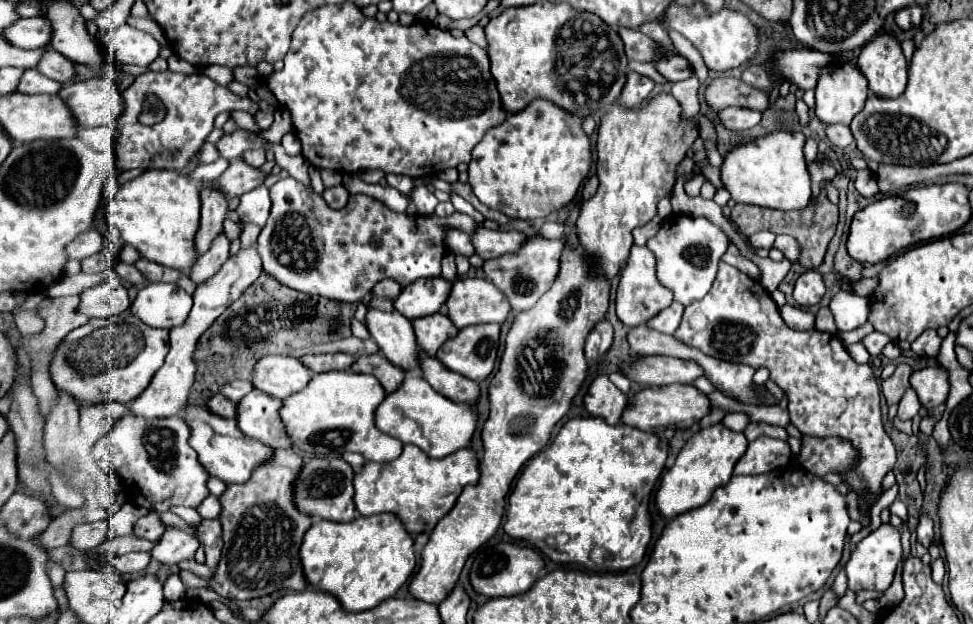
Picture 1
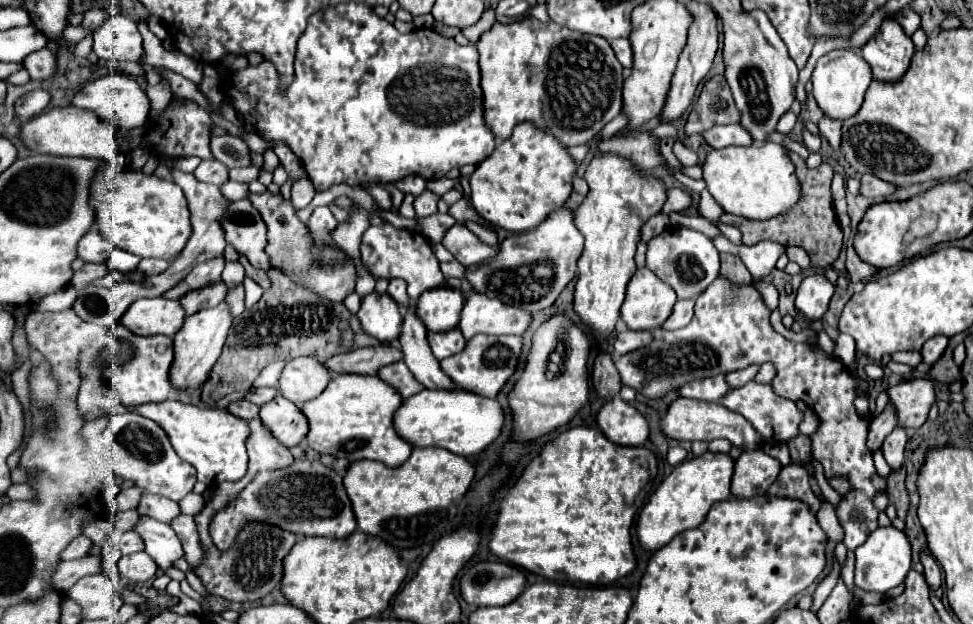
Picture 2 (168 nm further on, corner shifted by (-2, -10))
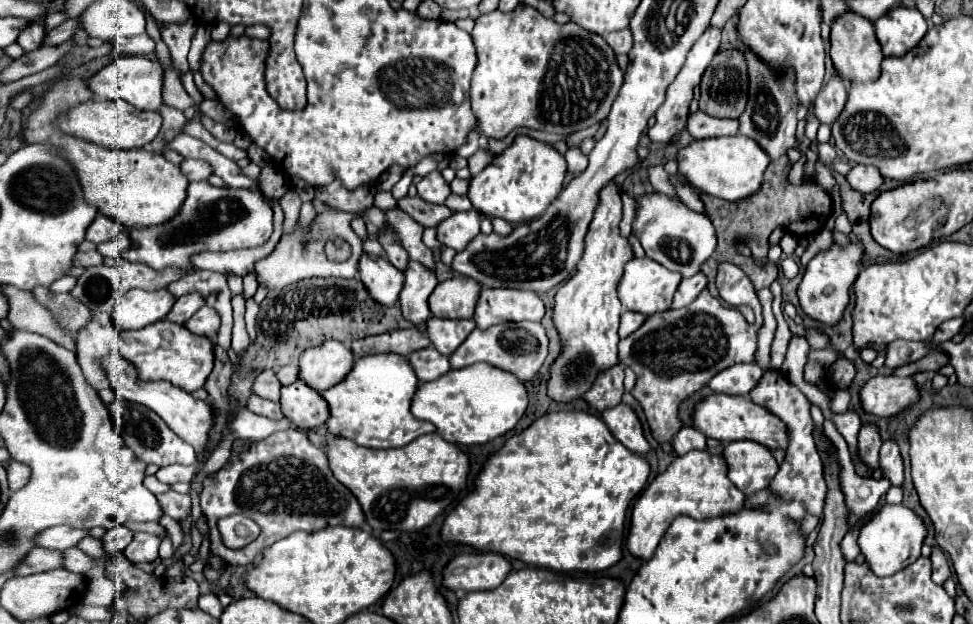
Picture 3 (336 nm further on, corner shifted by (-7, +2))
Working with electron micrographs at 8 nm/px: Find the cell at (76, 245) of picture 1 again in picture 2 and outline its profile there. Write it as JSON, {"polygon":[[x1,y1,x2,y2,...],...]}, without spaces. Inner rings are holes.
{"polygon":[[90,230,78,244,78,258,84,262,106,262,112,250,114,244,110,244,110,240,106,240,98,230]]}

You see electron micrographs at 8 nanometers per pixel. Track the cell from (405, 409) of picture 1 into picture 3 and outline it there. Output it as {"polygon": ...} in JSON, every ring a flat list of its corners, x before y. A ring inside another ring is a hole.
{"polygon":[[471,364,451,370,439,380,423,382,411,402,411,412,419,420,427,420,437,428,437,434,451,444,485,444,509,432,527,408,527,390,513,374,491,364]]}

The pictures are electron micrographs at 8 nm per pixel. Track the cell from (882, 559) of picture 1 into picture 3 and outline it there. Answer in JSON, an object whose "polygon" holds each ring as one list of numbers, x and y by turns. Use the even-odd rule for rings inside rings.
{"polygon":[[885,504,867,524,861,526,859,532,859,548,861,554,865,556,865,562,873,570,875,576,891,576,909,564,913,564,921,556,921,546,927,536,927,528,923,520,909,508,905,506,891,506]]}

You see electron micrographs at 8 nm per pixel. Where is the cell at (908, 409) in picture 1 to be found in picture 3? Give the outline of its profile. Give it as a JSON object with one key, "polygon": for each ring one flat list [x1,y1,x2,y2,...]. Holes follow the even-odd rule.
{"polygon":[[885,440,879,454,879,464,883,468,883,478,891,480,891,484,903,484,903,458,895,440]]}

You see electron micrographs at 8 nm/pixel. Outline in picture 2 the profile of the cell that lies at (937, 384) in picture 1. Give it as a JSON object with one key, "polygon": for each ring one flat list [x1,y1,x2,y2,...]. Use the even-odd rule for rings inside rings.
{"polygon":[[914,378,890,386,886,390,888,402,896,412,900,428,920,428,926,418,930,406,936,402,932,380,928,378]]}

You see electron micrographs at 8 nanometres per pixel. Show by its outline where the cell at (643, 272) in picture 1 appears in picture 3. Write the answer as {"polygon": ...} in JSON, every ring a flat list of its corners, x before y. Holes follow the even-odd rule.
{"polygon":[[647,256,645,258,633,258,625,266,625,274,619,282,619,300,621,300,625,310,641,312,645,316,651,316,655,312,665,312,671,308,673,294,675,294,679,282,681,282,679,272,671,272,671,270,663,268,659,262,649,260]]}

